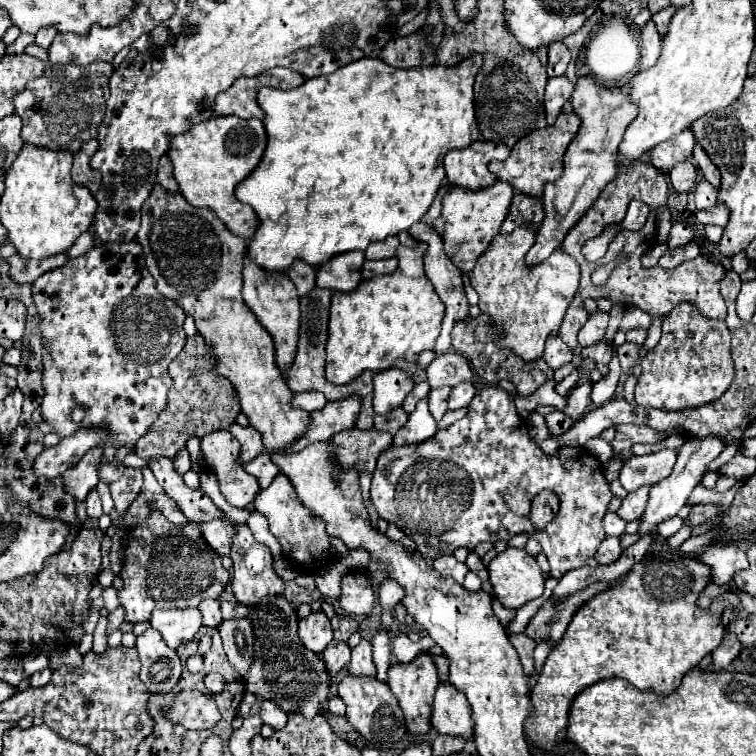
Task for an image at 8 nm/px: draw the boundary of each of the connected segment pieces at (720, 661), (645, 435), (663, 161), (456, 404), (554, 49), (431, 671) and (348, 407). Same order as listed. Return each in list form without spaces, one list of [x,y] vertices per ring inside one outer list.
[[[725,633],[723,643],[711,653],[713,655],[713,669],[725,669],[729,663],[739,657],[739,649],[743,649],[743,643],[735,637],[735,633]]]
[[[617,425],[616,433],[613,439],[613,449],[629,449],[635,443],[659,443],[663,437],[643,425]]]
[[[685,129],[683,133],[677,133],[675,137],[671,137],[671,141],[663,141],[655,149],[651,149],[649,163],[661,169],[663,173],[669,173],[669,169],[675,163],[691,157],[693,147],[695,147],[695,137],[691,129]]]
[[[463,381],[459,385],[453,387],[451,397],[449,397],[449,409],[459,409],[459,407],[467,407],[471,403],[471,397],[475,397],[477,389],[471,381]]]
[[[555,41],[555,45],[549,45],[549,65],[547,65],[547,75],[557,77],[563,75],[567,69],[567,63],[571,59],[569,49],[565,47],[563,41]]]
[[[419,653],[419,657],[415,657],[415,661],[411,663],[395,663],[391,665],[391,669],[387,671],[387,683],[393,691],[393,695],[399,699],[399,705],[405,713],[405,723],[407,729],[411,733],[427,733],[431,723],[431,705],[433,705],[433,693],[439,685],[439,677],[437,677],[437,669],[435,663],[431,661],[431,655],[427,653]]]
[[[347,397],[343,401],[329,401],[323,409],[311,413],[311,419],[313,419],[311,427],[299,439],[299,443],[293,445],[293,449],[299,451],[309,443],[331,441],[335,433],[355,427],[355,417],[359,415],[359,409],[361,409],[359,397]]]

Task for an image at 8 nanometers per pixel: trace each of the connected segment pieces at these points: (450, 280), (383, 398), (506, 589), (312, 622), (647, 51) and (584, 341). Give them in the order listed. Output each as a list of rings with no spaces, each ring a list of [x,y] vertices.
[[[415,223],[409,233],[419,239],[419,241],[425,241],[429,245],[427,249],[427,255],[425,255],[425,275],[429,277],[429,281],[433,283],[437,295],[441,297],[441,301],[445,303],[445,317],[443,317],[443,327],[441,327],[441,335],[435,343],[435,353],[441,355],[441,353],[447,353],[451,349],[451,329],[455,327],[455,321],[463,321],[463,317],[469,315],[469,303],[467,303],[467,295],[465,295],[465,287],[463,287],[463,279],[461,279],[461,273],[459,269],[451,263],[451,259],[445,255],[443,251],[443,241],[441,237],[435,233],[433,227],[427,227],[423,223]]]
[[[387,369],[373,377],[373,409],[379,415],[389,413],[395,407],[401,407],[403,399],[413,389],[413,379],[401,369]]]
[[[505,549],[493,557],[487,569],[493,595],[505,607],[519,609],[527,601],[543,595],[543,571],[525,549]]]
[[[311,611],[305,619],[299,621],[299,637],[307,649],[321,653],[333,641],[333,631],[327,615],[323,611]]]
[[[649,21],[643,29],[641,29],[641,61],[639,61],[639,69],[645,71],[649,67],[653,67],[659,59],[661,53],[661,37],[653,25],[653,21]]]
[[[599,309],[591,311],[591,317],[587,319],[587,323],[579,331],[579,343],[585,347],[585,345],[593,345],[599,339],[603,339],[605,329],[607,329],[607,321],[609,321],[609,313],[599,311]]]

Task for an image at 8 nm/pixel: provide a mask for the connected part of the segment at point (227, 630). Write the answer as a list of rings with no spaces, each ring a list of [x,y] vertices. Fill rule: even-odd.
[[[235,617],[235,619],[225,619],[217,627],[219,635],[223,639],[225,653],[229,661],[235,665],[235,669],[243,675],[253,657],[253,627],[247,617]]]

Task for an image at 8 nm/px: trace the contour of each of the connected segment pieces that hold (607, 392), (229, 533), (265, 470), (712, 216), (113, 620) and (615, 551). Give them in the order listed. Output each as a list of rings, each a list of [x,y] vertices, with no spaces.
[[[611,357],[609,361],[609,373],[605,377],[601,377],[595,385],[593,385],[593,391],[591,391],[591,399],[597,405],[603,405],[607,403],[613,393],[615,393],[615,387],[619,383],[619,375],[621,375],[621,369],[619,369],[619,357]]]
[[[215,519],[215,521],[203,523],[201,525],[201,533],[203,533],[205,543],[209,547],[213,547],[215,553],[229,555],[231,537],[235,535],[235,527],[237,527],[237,523],[233,523],[231,519]]]
[[[267,455],[267,457],[255,457],[255,461],[243,465],[243,469],[247,469],[247,473],[255,475],[255,477],[259,479],[259,485],[261,485],[263,489],[265,489],[265,487],[273,481],[273,477],[279,473],[279,467],[271,461],[269,455]]]
[[[717,203],[717,205],[713,205],[713,207],[705,209],[705,211],[697,211],[695,217],[703,225],[719,225],[719,227],[725,227],[729,213],[727,213],[727,207],[725,205],[719,205]]]
[[[119,605],[115,611],[111,611],[109,615],[107,615],[107,619],[109,619],[109,625],[107,625],[107,629],[109,629],[109,633],[113,631],[113,629],[117,629],[123,621],[125,621],[125,613],[123,613],[123,607]]]
[[[607,537],[607,539],[599,545],[599,549],[597,549],[597,553],[595,553],[595,559],[597,559],[601,565],[609,565],[609,563],[617,561],[619,555],[621,555],[619,537]]]

